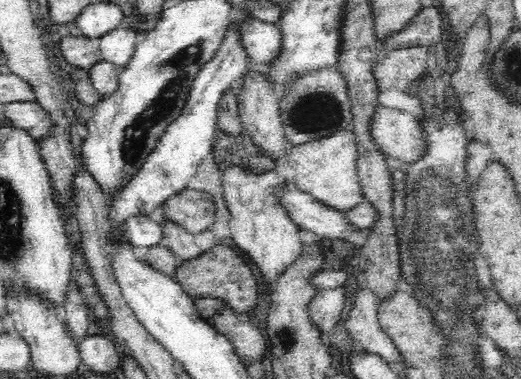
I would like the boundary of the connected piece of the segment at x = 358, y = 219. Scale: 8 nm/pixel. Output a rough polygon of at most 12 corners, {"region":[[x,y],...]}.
{"region":[[295,182],[279,198],[303,230],[320,238],[363,243],[380,209],[361,202],[331,208]]}

